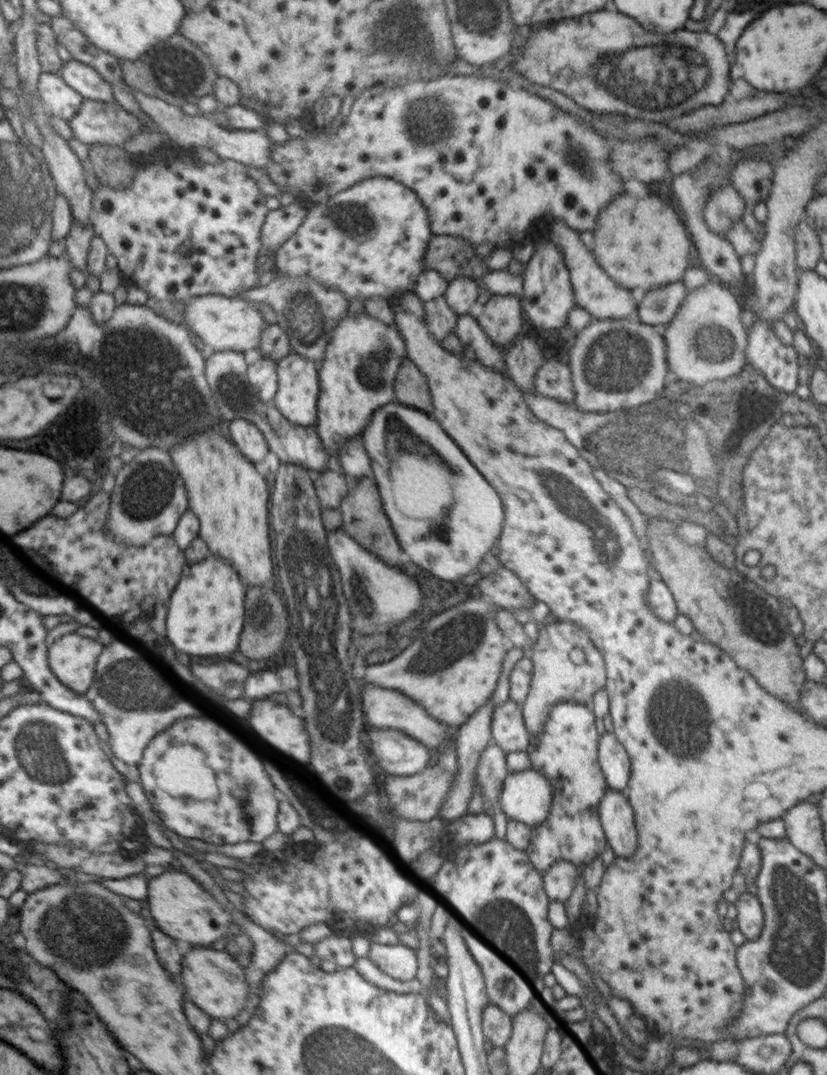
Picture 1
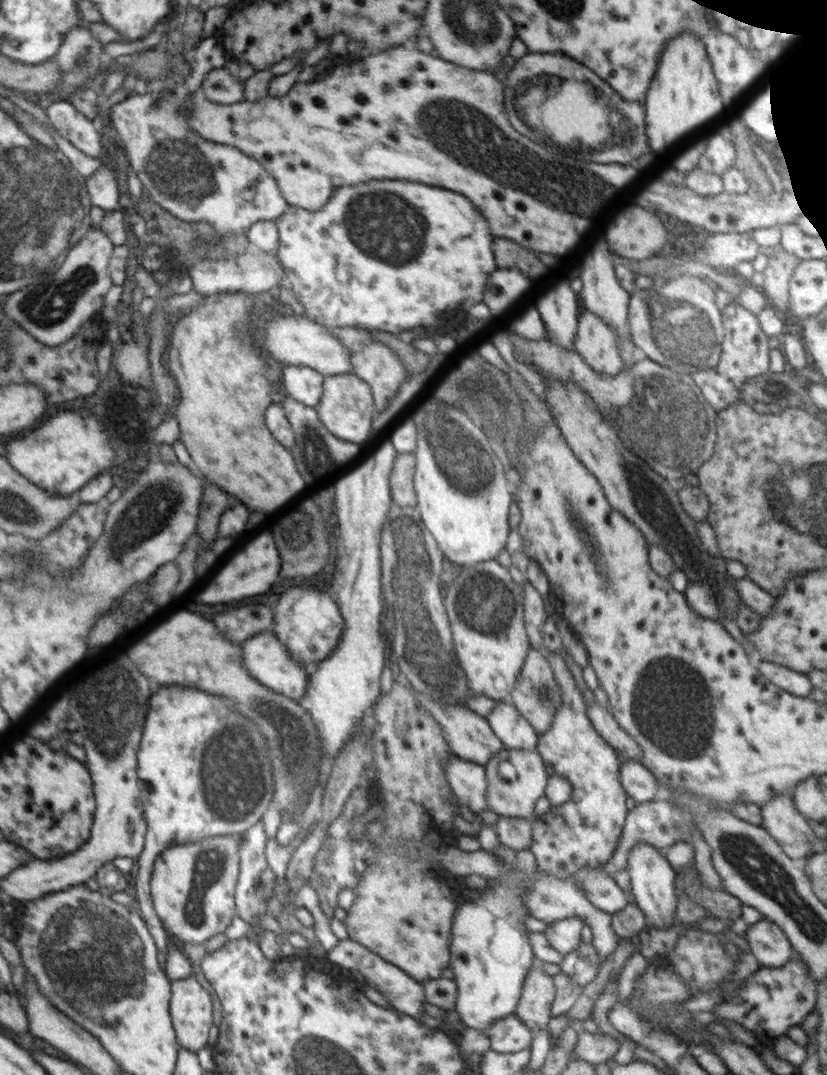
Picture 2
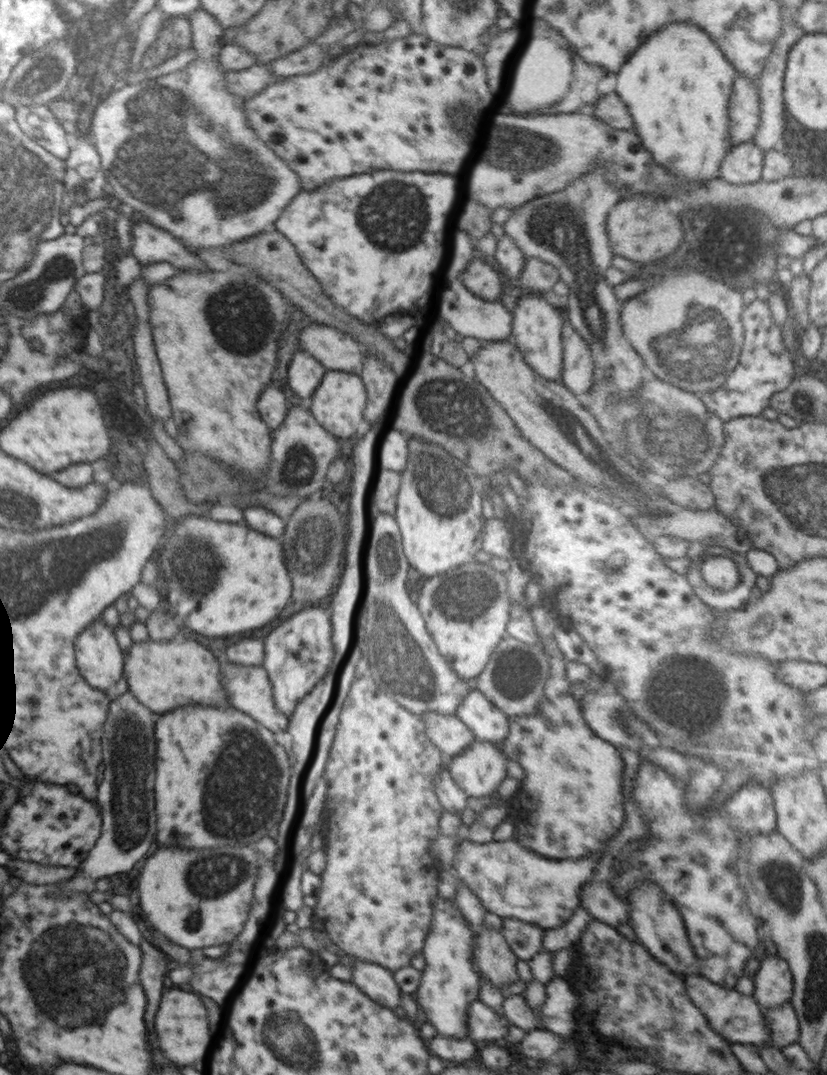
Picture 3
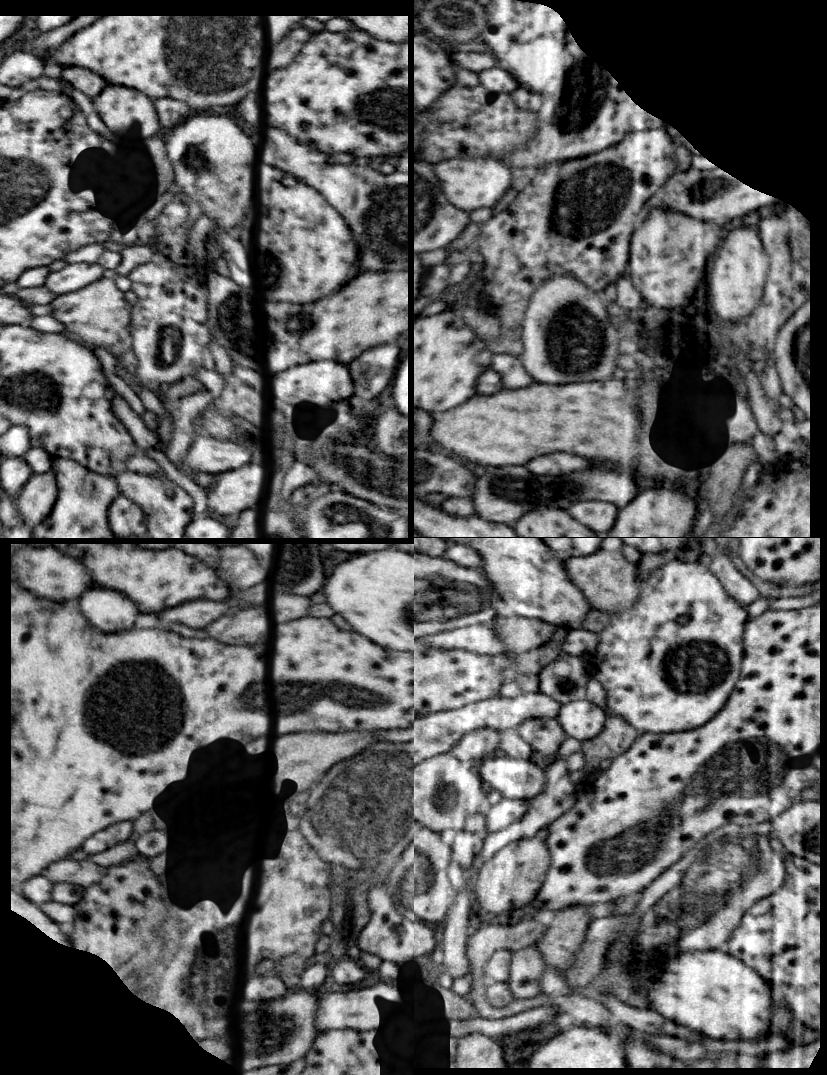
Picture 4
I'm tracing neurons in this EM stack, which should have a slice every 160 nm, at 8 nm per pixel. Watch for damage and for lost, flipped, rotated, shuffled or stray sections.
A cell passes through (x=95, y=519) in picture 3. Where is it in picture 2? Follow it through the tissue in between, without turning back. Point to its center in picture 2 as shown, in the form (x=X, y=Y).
(x=30, y=644)

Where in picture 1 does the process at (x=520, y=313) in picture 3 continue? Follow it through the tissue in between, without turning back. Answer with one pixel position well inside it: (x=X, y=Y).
(x=548, y=298)

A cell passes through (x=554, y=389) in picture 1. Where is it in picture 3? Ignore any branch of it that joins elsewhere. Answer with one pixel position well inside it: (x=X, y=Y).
(x=470, y=315)

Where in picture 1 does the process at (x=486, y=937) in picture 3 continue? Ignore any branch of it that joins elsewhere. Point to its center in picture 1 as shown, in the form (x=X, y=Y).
(x=524, y=1053)

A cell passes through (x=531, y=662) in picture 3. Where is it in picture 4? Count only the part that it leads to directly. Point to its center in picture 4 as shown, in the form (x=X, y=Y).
(x=237, y=567)

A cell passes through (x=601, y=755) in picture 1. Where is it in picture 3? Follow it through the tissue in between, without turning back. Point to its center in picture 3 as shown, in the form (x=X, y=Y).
(x=693, y=862)

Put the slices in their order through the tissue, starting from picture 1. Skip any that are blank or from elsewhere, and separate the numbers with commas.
1, 4, 2, 3

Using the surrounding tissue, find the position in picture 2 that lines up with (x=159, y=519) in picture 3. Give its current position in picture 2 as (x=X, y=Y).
(x=171, y=525)

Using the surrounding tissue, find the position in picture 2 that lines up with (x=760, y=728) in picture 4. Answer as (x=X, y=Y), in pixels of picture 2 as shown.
(x=403, y=139)

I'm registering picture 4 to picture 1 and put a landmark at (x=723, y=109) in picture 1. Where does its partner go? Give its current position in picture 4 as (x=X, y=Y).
(x=563, y=999)

